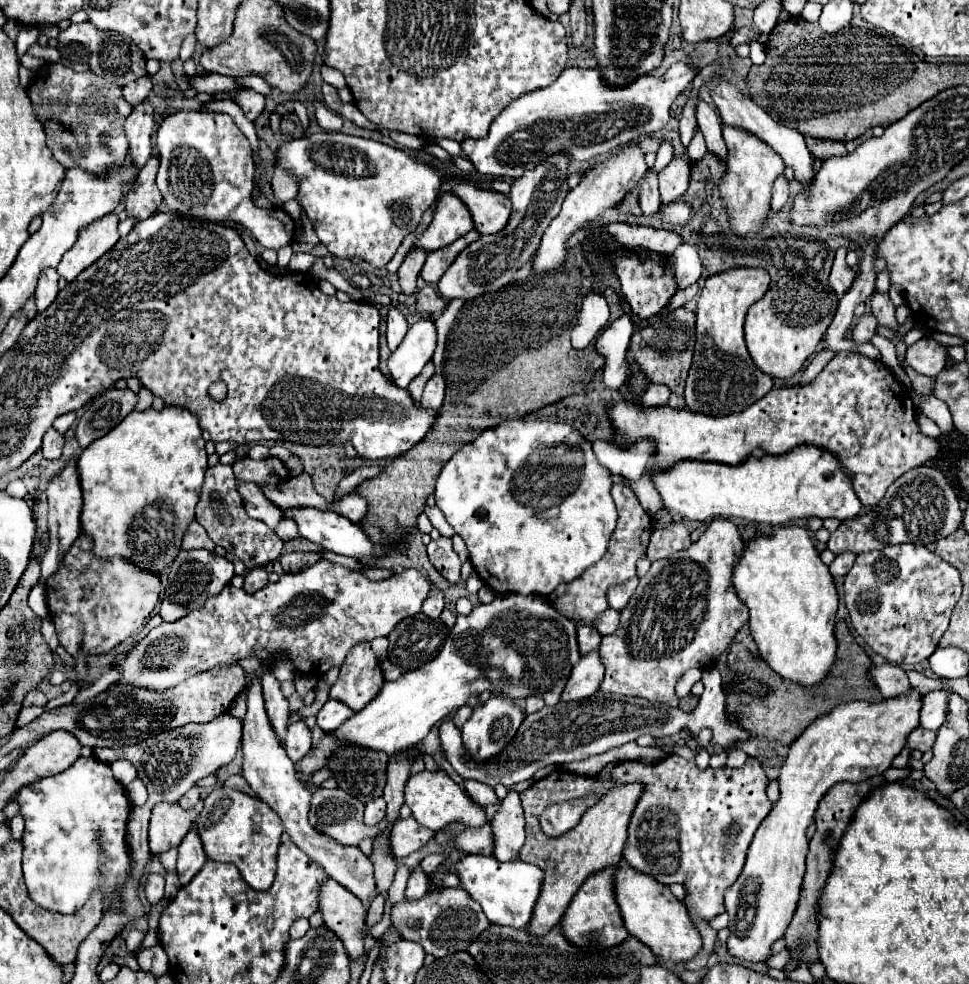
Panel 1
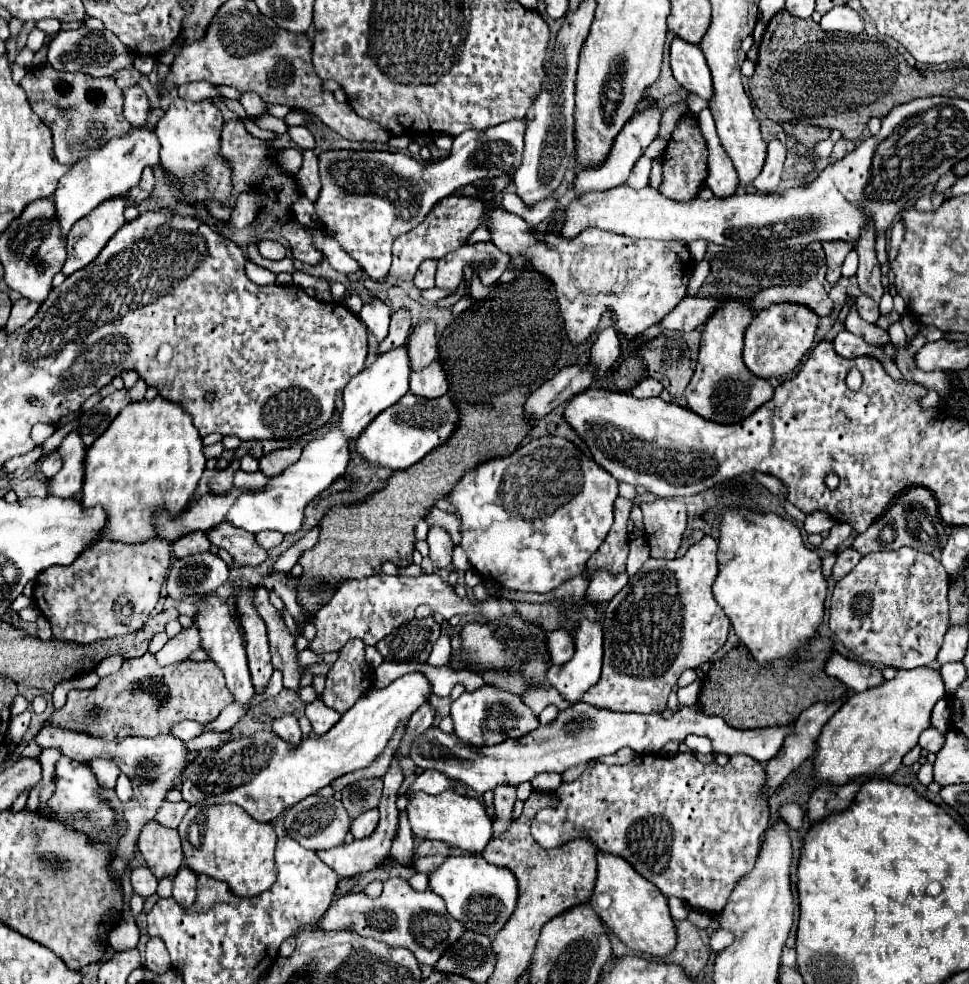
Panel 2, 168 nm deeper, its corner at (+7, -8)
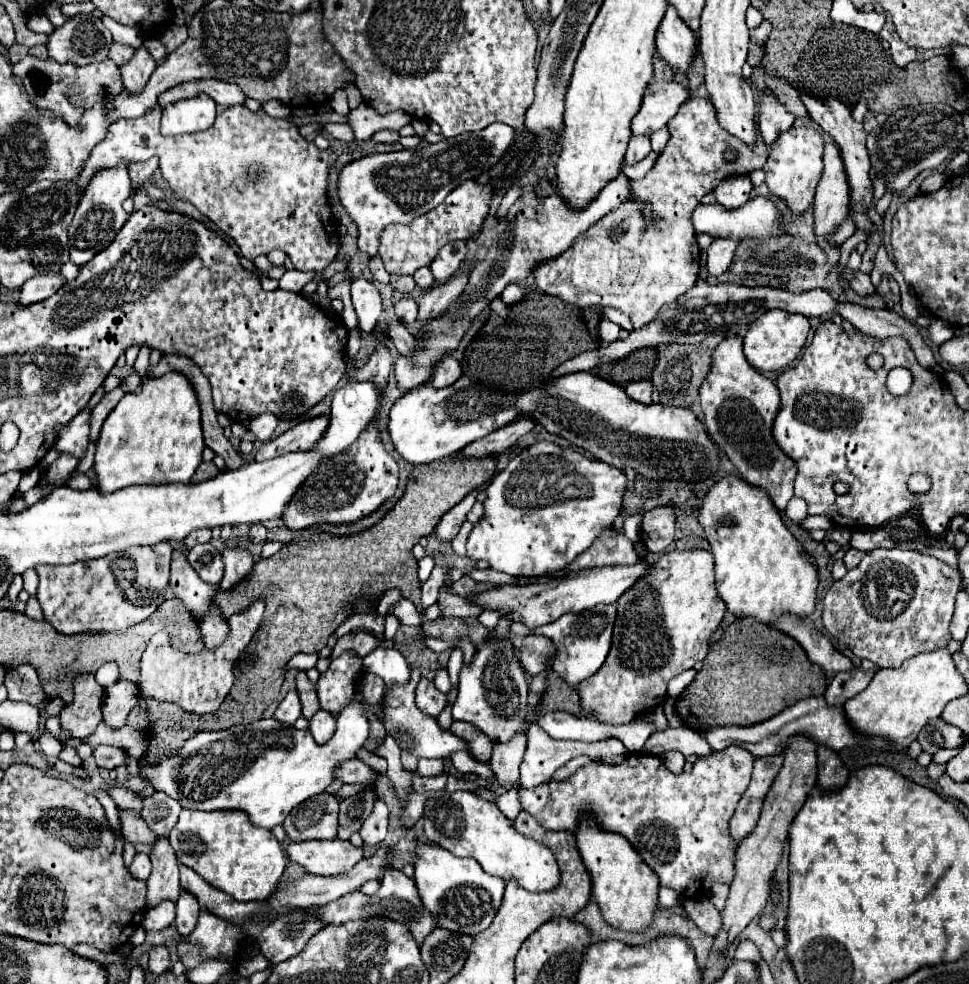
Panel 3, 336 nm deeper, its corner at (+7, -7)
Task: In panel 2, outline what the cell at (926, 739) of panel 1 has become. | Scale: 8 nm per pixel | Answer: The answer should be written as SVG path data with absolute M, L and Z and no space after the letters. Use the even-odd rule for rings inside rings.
M928 727L928 729L920 735L920 747L926 749L926 751L930 751L930 753L938 753L938 751L942 749L944 741L946 741L946 733L940 733L940 731L934 729L934 727Z

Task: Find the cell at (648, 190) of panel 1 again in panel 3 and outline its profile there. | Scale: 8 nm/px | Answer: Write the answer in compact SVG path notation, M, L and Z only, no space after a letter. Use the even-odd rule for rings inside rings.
M636 136L630 140L628 144L628 152L624 156L624 164L636 164L640 162L640 158L646 158L646 154L650 152L650 136Z

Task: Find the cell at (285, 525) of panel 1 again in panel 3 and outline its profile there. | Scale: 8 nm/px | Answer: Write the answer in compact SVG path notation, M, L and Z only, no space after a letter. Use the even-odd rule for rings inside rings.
M254 524L254 526L250 526L248 540L254 542L254 544L262 544L262 542L266 542L266 540L268 540L268 528L264 528L262 524Z

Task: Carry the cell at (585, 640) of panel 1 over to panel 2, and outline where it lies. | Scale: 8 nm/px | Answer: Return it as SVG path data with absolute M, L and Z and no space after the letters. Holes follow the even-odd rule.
M568 629L550 631L546 635L546 649L550 655L550 663L562 665L564 661L570 661L570 655L574 655L574 641L570 639Z

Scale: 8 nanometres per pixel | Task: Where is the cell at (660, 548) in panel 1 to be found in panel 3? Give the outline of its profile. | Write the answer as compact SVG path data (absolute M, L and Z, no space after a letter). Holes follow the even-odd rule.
M668 504L656 506L646 512L642 524L642 542L648 552L664 552L674 542L676 510L676 504Z

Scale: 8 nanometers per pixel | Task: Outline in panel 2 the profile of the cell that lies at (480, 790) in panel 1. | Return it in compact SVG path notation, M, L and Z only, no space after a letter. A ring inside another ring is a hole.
M424 771L420 777L416 777L416 781L414 781L414 785L410 789L412 791L424 791L424 793L430 793L430 795L438 795L442 791L452 789L452 785L454 785L454 781L450 781L442 773Z

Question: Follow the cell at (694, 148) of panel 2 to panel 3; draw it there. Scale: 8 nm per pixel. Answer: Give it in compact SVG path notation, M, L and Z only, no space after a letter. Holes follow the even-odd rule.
M708 98L686 100L680 106L678 114L668 122L668 130L670 130L670 140L664 152L658 156L650 174L646 174L644 180L632 182L634 194L640 200L652 204L658 222L654 226L644 226L642 214L638 214L640 212L638 204L624 204L618 210L610 212L598 224L590 226L584 234L580 234L562 256L536 264L538 268L534 268L532 274L536 278L536 286L542 292L552 294L562 302L576 306L580 310L586 310L590 306L610 306L622 310L624 314L628 314L634 330L636 328L640 330L650 322L650 318L654 318L654 314L658 314L658 310L666 302L676 302L682 294L686 294L686 290L690 290L690 286L694 286L700 272L700 248L696 244L696 234L690 222L692 210L696 208L696 204L700 204L704 194L712 192L718 186L722 178L732 174L750 174L752 170L762 168L766 164L768 152L760 136L756 140L756 146L750 148L740 140L736 140L734 136L730 136L726 130L722 130L716 120L714 106ZM726 150L734 150L736 158L730 162L724 160Z

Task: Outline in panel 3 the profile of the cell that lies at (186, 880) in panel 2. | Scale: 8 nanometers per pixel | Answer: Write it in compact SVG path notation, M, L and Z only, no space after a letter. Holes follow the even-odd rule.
M182 890L178 896L178 902L176 902L176 924L174 926L176 926L178 934L184 936L194 930L198 912L200 912L198 900L188 890Z

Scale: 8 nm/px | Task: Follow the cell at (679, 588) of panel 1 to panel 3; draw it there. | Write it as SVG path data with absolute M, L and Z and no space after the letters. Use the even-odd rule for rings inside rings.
M670 550L650 570L618 598L618 616L612 634L612 648L602 668L578 686L582 714L602 724L628 724L636 716L650 712L666 700L668 682L680 672L704 660L712 634L720 628L726 606L714 588L714 556L710 550Z

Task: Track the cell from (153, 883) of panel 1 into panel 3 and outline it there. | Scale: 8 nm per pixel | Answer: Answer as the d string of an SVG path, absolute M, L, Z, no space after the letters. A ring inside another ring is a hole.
M136 854L134 862L130 864L130 874L138 880L146 880L150 876L150 858L148 854Z

